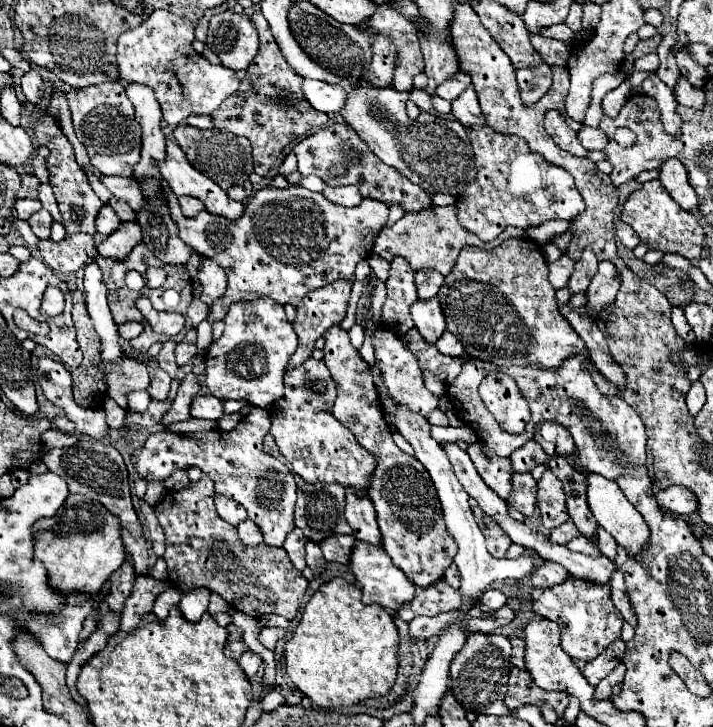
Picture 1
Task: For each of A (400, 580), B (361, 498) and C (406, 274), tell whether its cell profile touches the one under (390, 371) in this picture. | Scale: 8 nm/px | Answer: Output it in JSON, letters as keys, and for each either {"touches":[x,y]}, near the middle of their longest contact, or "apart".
{"A":"apart","B":"apart","C":{"touches":[391,331]}}

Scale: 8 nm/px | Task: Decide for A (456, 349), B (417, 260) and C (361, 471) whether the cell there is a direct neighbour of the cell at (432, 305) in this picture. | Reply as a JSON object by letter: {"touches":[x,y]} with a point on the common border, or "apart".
{"A":{"touches":[439,337]},"B":"apart","C":"apart"}

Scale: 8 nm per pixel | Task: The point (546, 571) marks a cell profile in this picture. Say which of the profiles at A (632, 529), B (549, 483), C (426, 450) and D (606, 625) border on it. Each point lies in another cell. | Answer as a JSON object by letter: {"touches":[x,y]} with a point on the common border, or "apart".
{"A":"apart","B":"apart","C":{"touches":[537,567]},"D":{"touches":[555,585]}}

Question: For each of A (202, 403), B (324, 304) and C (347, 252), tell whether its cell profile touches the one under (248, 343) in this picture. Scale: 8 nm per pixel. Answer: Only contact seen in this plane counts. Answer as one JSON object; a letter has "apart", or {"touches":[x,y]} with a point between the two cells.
{"A":{"touches":[217,397]},"B":{"touches":[297,344]},"C":{"touches":[258,298]}}

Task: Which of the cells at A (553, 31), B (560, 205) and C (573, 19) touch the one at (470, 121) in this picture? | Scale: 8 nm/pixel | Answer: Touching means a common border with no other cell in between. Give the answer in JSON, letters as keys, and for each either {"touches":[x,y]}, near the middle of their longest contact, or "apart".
{"A":"apart","B":{"touches":[476,127]},"C":"apart"}

